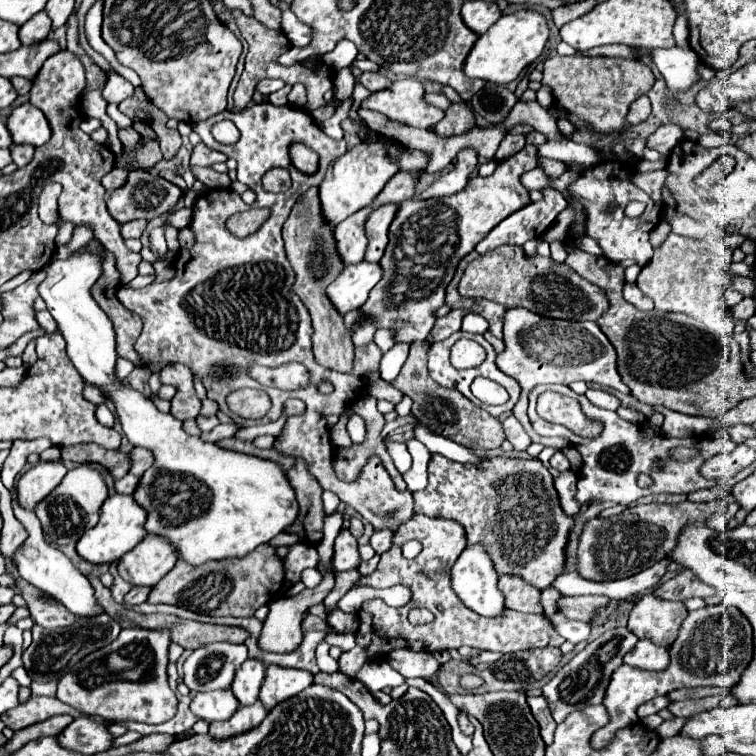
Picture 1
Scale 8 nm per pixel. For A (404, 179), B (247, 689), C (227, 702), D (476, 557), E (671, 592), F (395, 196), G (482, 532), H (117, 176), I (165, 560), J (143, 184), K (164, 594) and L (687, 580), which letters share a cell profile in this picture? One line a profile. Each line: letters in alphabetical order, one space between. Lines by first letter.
A F
B
C
D
E L
G
H
I
J
K

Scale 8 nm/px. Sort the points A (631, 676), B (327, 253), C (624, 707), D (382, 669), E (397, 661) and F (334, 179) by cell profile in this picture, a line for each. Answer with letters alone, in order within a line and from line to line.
A C
B
D
E
F

